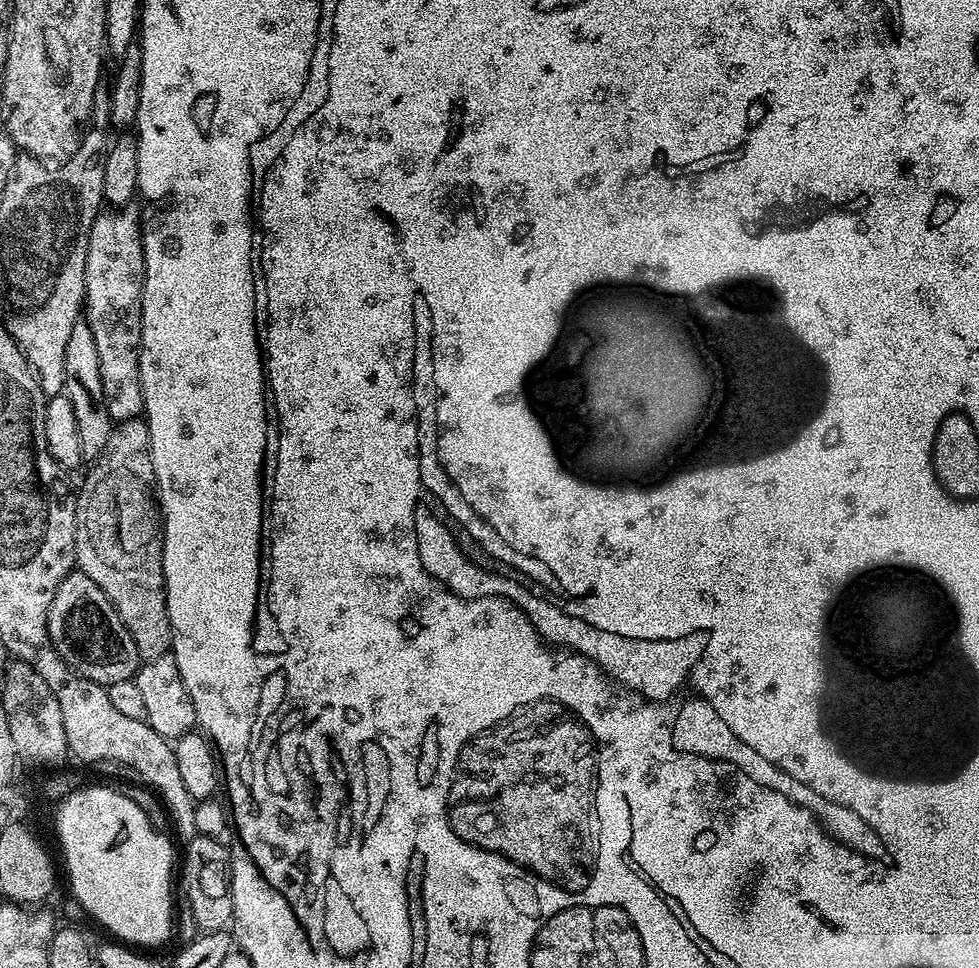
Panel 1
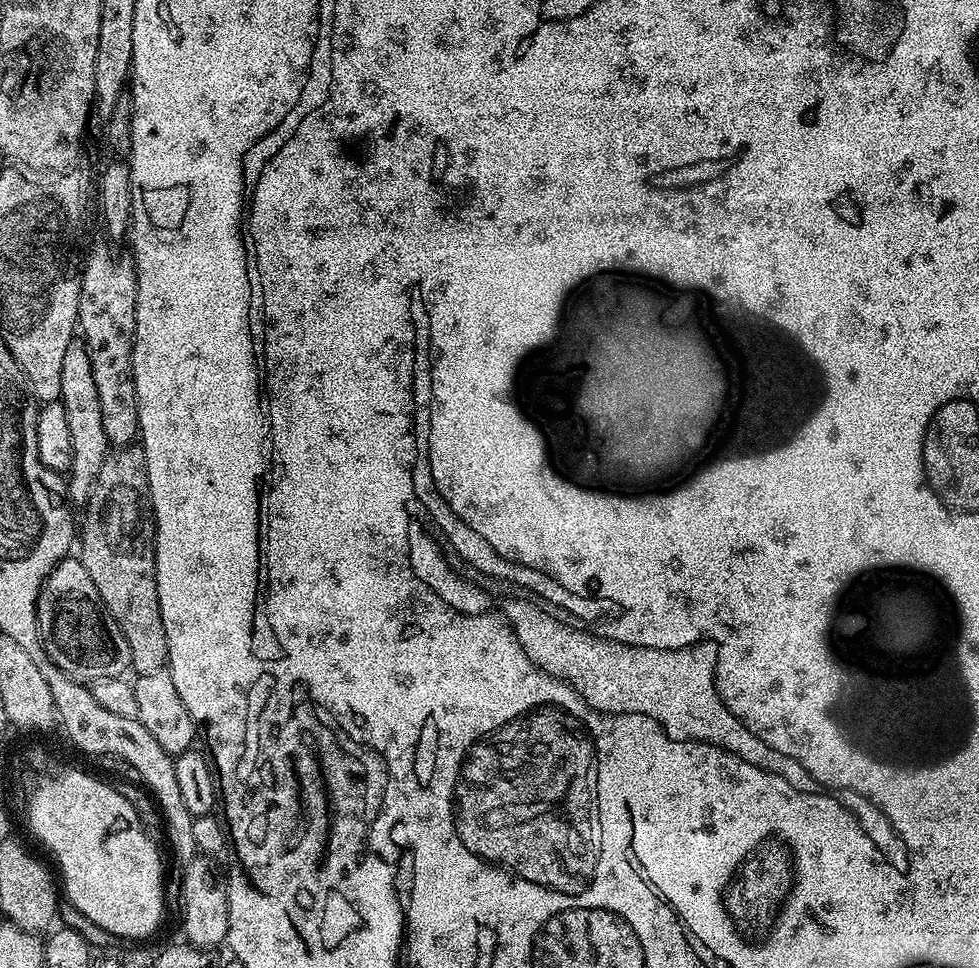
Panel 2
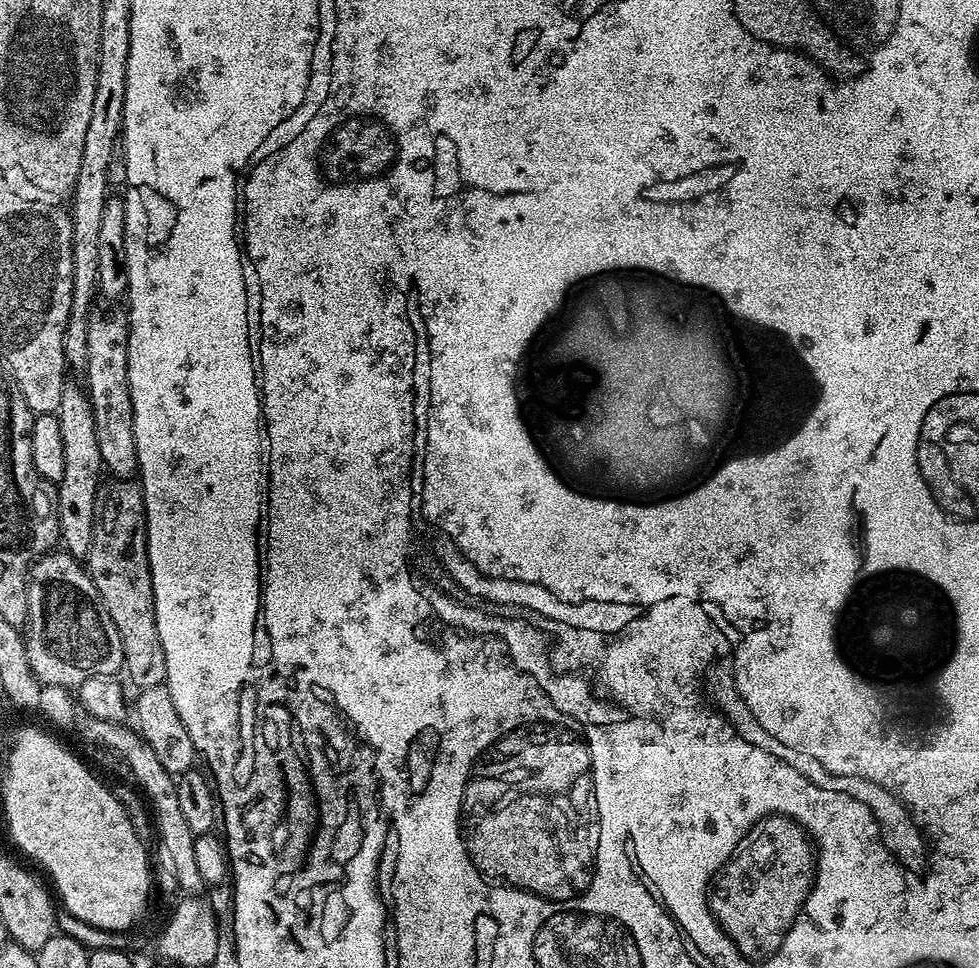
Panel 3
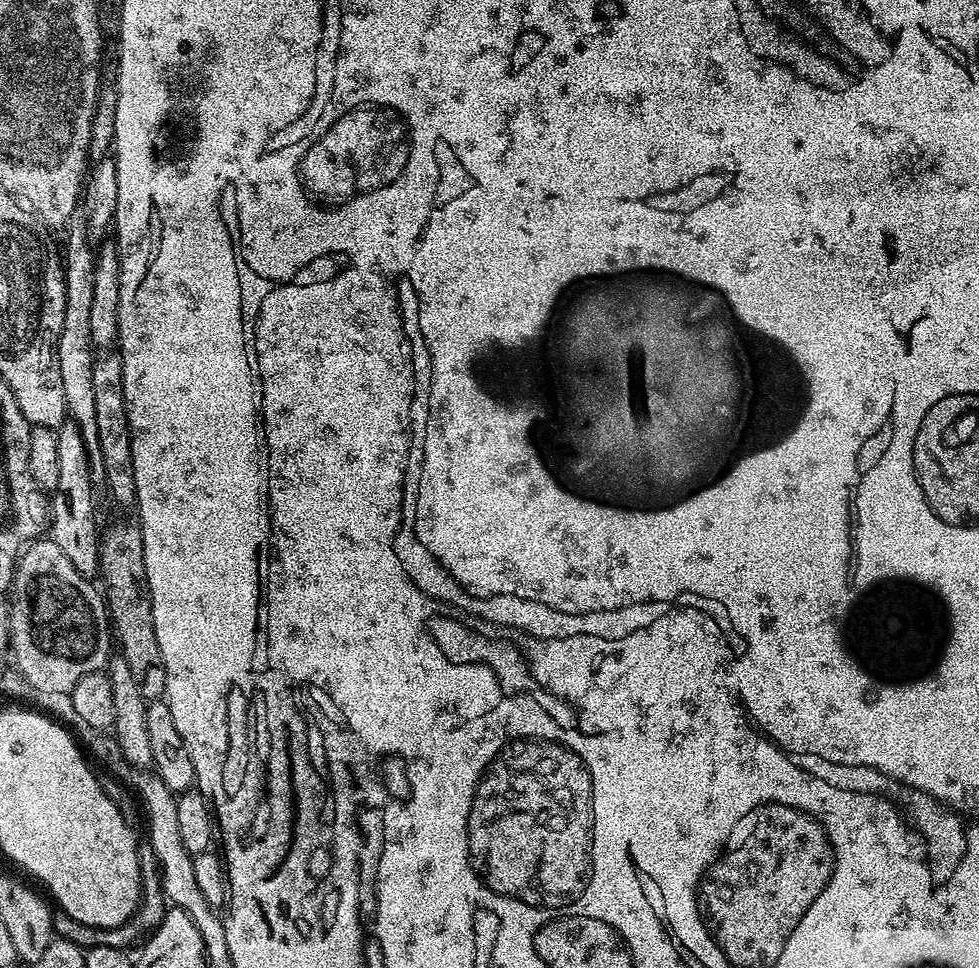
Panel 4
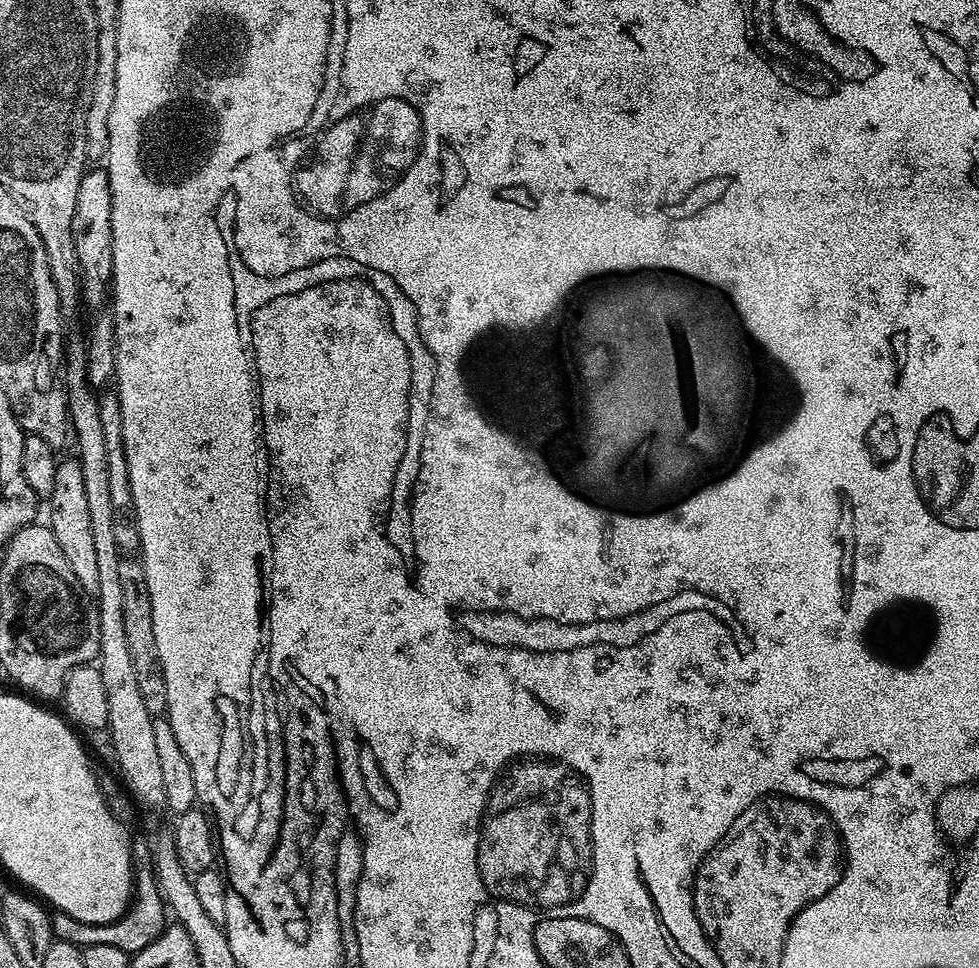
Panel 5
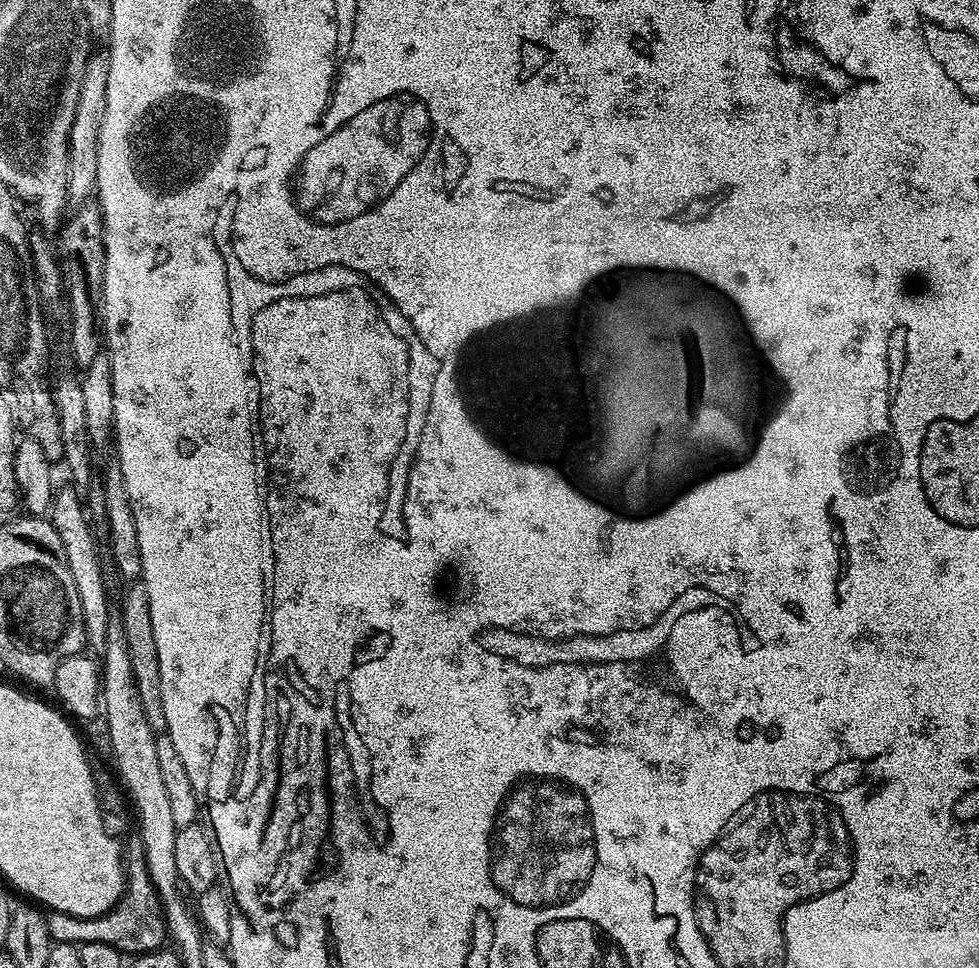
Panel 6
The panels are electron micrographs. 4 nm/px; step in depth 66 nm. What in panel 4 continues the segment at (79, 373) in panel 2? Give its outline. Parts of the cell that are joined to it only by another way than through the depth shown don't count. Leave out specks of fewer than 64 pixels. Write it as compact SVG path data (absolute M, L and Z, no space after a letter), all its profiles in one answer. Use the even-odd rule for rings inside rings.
M65 419L59 428L55 429L58 438L58 486L50 492L50 539L70 558L74 570L78 574L89 578L95 577L100 571L100 538L101 533L96 532L96 496L90 478L90 462L86 454L86 446L82 442L82 434L72 419Z

